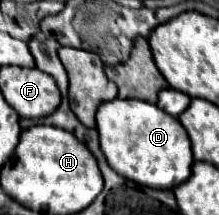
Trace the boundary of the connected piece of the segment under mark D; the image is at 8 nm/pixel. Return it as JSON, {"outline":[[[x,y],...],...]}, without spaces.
{"outline":[[[109,100],[97,110],[101,150],[113,170],[149,188],[175,188],[189,178],[193,156],[191,142],[181,122],[155,104],[143,100]]]}

